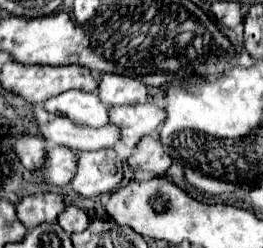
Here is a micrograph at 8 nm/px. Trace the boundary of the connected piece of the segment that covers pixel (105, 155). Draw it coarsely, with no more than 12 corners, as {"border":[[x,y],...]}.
{"border":[[114,150],[78,152],[70,184],[82,196],[100,196],[122,182]]}

